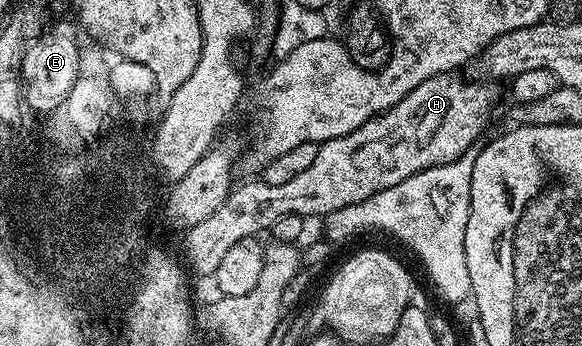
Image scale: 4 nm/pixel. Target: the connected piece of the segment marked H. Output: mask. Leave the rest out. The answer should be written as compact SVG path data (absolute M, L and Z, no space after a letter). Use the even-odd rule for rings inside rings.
M447 74L433 76L420 82L420 86L416 86L416 90L400 98L396 106L392 106L386 112L381 112L378 116L373 116L371 120L364 122L364 126L343 136L325 140L318 145L318 153L316 159L312 161L312 166L308 166L308 170L302 171L297 178L292 178L288 182L280 182L280 186L272 186L261 178L246 180L243 184L235 183L230 193L226 195L226 200L220 206L220 210L216 210L216 214L208 214L204 222L196 222L196 226L192 226L185 233L184 260L189 271L195 277L196 275L213 277L218 271L220 262L224 262L224 254L228 254L228 250L236 242L257 237L259 235L257 232L265 233L276 222L276 218L281 218L283 214L296 214L303 218L331 216L336 210L344 210L344 206L364 202L372 198L372 194L380 194L380 190L388 190L404 182L404 178L412 178L412 174L422 172L432 166L447 164L455 160L457 156L471 151L483 139L481 138L482 131L485 130L486 123L489 122L490 115L493 114L494 107L498 104L499 88L497 83L473 79L461 80L458 74Z

